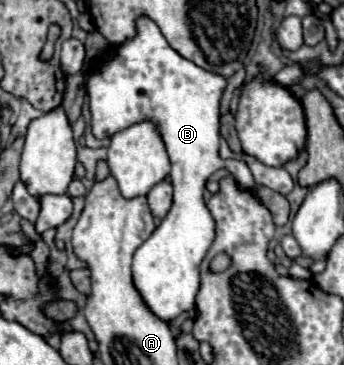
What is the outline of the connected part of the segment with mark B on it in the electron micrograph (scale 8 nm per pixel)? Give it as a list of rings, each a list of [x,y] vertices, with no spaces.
[[[146,16],[136,20],[134,38],[116,46],[114,54],[96,64],[84,82],[90,102],[90,128],[96,138],[98,130],[120,132],[148,120],[158,128],[172,162],[174,204],[132,260],[134,288],[148,310],[162,322],[170,322],[194,308],[194,298],[200,290],[200,262],[214,240],[214,220],[202,194],[208,176],[232,164],[218,156],[218,120],[224,88],[224,76],[182,58]]]

